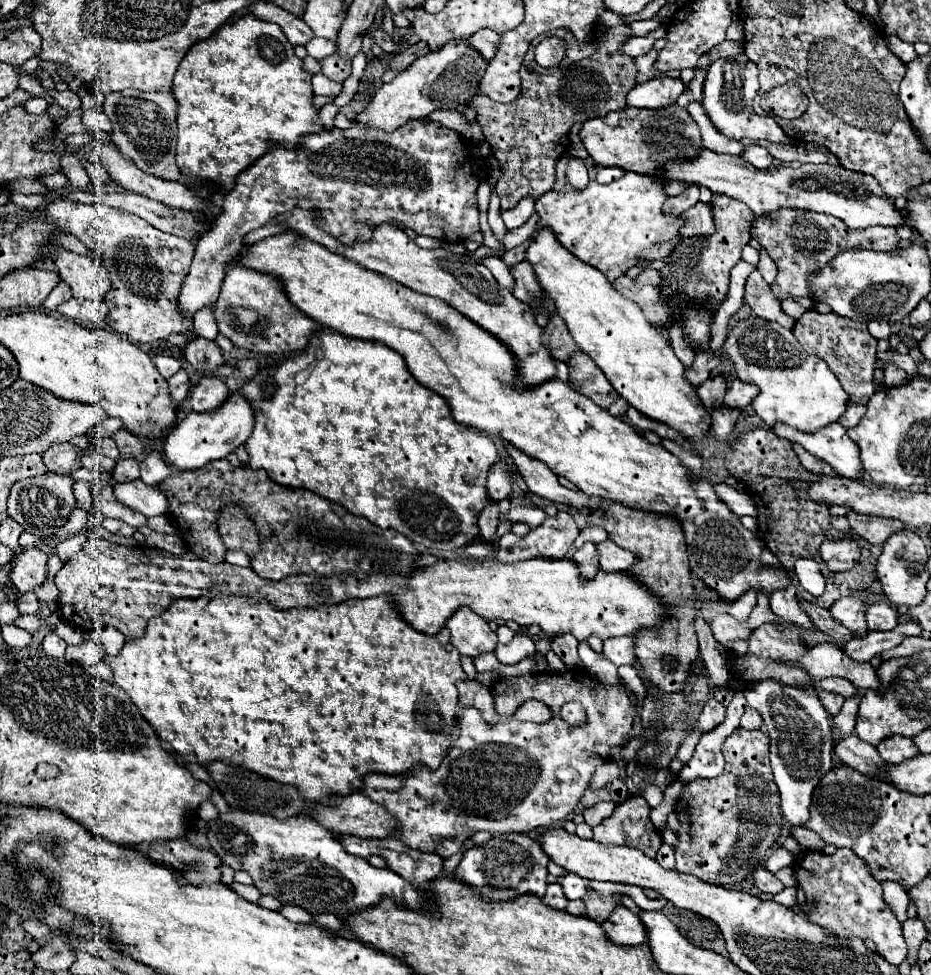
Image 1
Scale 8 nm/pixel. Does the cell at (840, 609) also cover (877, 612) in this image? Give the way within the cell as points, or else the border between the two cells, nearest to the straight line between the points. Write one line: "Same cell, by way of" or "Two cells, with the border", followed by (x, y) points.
Two cells, with the border (866, 598), (867, 602), (869, 602), (869, 607), (866, 609), (866, 623), (868, 626), (868, 631)

